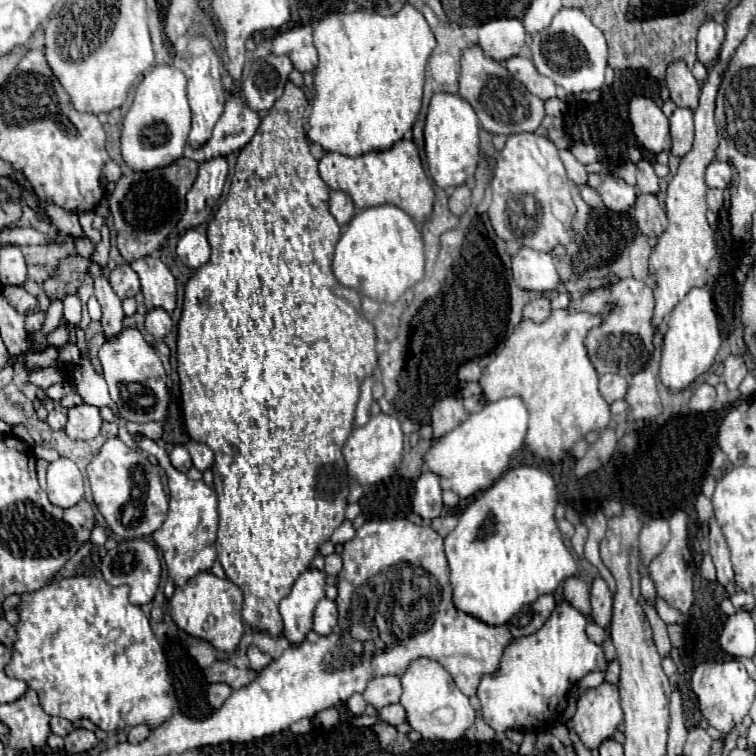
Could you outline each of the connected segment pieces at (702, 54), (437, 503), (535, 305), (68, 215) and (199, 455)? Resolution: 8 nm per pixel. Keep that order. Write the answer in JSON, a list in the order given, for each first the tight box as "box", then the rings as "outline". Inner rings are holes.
[{"box":[697,21,725,67],"outline":[[[705,21],[697,33],[697,61],[709,67],[721,49],[725,37],[725,27],[715,21]]]},{"box":[413,471,443,519],"outline":[[[425,471],[419,475],[419,479],[415,483],[413,511],[425,519],[435,519],[435,517],[439,517],[441,509],[443,509],[443,501],[441,501],[439,477]]]},{"box":[523,295,551,321],"outline":[[[537,295],[523,309],[523,317],[531,319],[531,321],[545,321],[549,315],[551,315],[551,307],[549,307],[549,297],[547,295]]]},{"box":[43,203,85,237],"outline":[[[43,203],[43,205],[45,205],[47,215],[53,219],[53,225],[55,225],[59,231],[63,231],[65,235],[71,235],[71,237],[81,237],[81,235],[85,235],[75,213],[65,211],[65,209],[61,209],[61,207],[53,205],[53,203]]]},{"box":[187,441,213,471],"outline":[[[189,441],[189,443],[187,443],[187,449],[189,449],[189,453],[191,453],[193,465],[195,465],[199,471],[211,469],[211,465],[213,465],[213,451],[211,451],[207,445],[197,443],[197,441]]]}]

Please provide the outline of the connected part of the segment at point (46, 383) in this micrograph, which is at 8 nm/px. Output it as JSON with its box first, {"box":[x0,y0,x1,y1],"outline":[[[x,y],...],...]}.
{"box":[28,367,63,388],"outline":[[[49,367],[30,375],[28,382],[38,387],[48,388],[51,385],[63,382],[63,373],[56,367]]]}

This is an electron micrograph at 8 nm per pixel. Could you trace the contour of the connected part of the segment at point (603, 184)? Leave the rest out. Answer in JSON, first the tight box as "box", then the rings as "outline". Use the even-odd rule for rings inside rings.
{"box":[589,175,637,213],"outline":[[[589,175],[589,187],[595,187],[601,193],[601,199],[607,209],[615,213],[627,213],[637,201],[637,189],[627,185],[623,179],[613,175]]]}

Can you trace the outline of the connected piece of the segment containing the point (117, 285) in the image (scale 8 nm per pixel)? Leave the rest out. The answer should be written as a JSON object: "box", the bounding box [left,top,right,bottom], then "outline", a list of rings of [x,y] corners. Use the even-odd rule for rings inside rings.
{"box":[109,263,141,299],"outline":[[[129,263],[115,267],[115,269],[111,271],[109,283],[111,283],[113,291],[119,295],[119,299],[135,297],[135,295],[141,291],[141,287],[139,287],[139,277],[137,277],[137,273],[131,269]]]}

